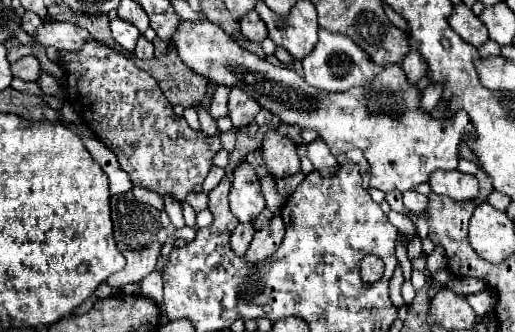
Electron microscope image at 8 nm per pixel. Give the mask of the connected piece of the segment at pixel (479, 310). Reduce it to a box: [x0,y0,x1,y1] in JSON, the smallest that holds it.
[466,288,496,316]

